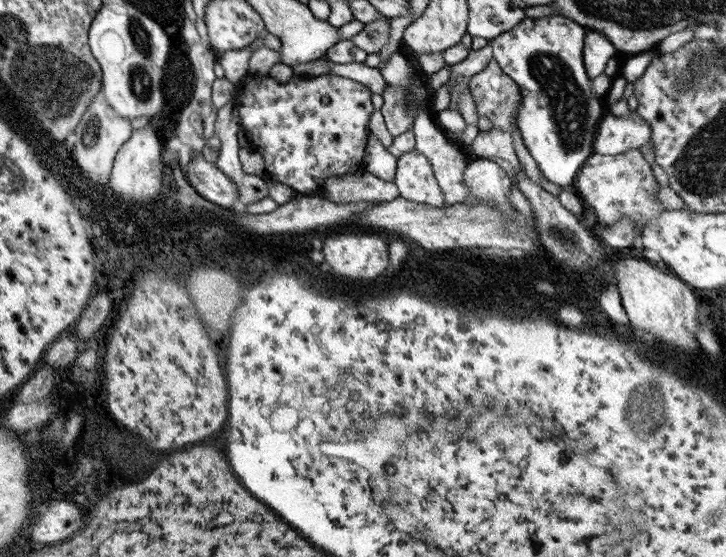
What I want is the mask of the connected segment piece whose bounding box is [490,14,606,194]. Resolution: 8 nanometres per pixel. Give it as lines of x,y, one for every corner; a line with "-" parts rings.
553,14
544,18
524,18
515,28
490,40
493,46
493,59
497,60
504,74
518,85
521,99
517,110
517,124
524,146
534,158
544,178
572,190
578,194
576,175
586,159
593,153
593,142
597,135
599,122
606,113
604,100
593,94
590,78
587,75
583,48
586,28
563,14

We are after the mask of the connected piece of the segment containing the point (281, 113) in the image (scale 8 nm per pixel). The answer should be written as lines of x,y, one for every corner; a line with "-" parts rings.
332,73
306,77
294,74
283,83
270,76
245,76
240,83
236,84
233,94
239,123
249,133
250,146
263,156
266,172
274,175
276,180
293,188
295,194
313,197
321,195
323,182
327,178
361,173
361,160
365,157
369,139
367,124
374,110
368,87

